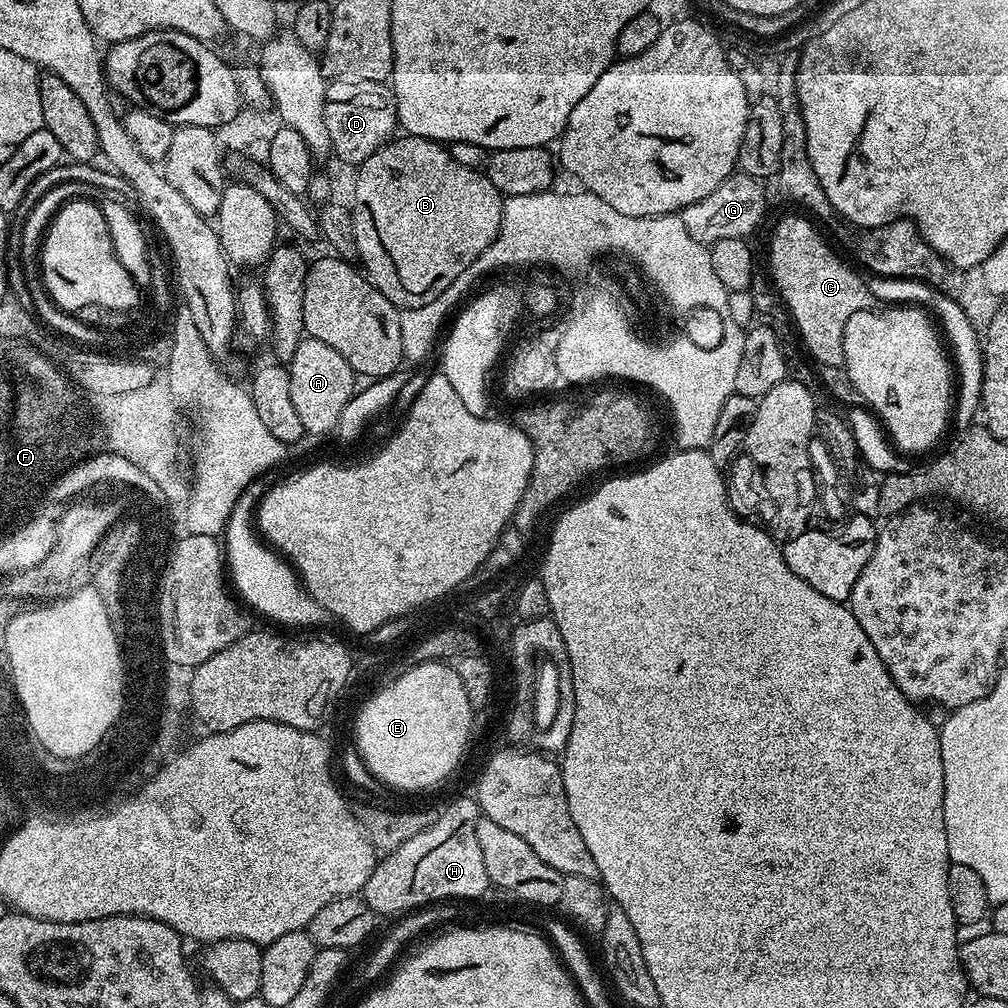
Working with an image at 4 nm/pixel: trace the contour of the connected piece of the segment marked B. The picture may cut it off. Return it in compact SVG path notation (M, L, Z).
M404 134L370 154L355 172L356 189L350 199L350 211L356 256L373 286L401 309L434 302L434 298L498 238L505 197L481 169L462 166L443 143Z

